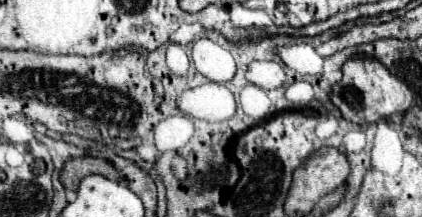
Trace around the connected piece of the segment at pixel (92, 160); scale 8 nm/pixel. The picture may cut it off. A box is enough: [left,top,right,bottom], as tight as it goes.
[62,157,122,191]

